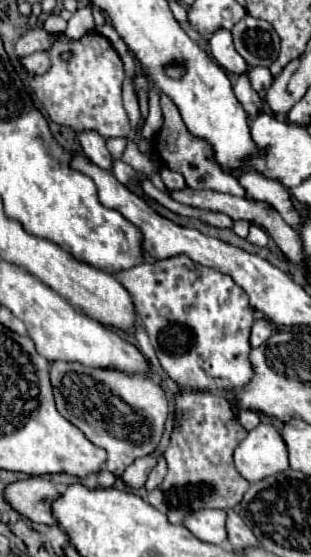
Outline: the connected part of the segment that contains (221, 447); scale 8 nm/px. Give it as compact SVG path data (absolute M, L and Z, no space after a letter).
M177 391L175 395L175 417L169 445L163 453L169 465L169 473L163 483L147 495L147 501L165 513L171 523L183 523L193 511L211 509L233 509L241 503L249 481L235 469L233 453L237 445L247 437L247 429L239 423L231 403L211 391Z

